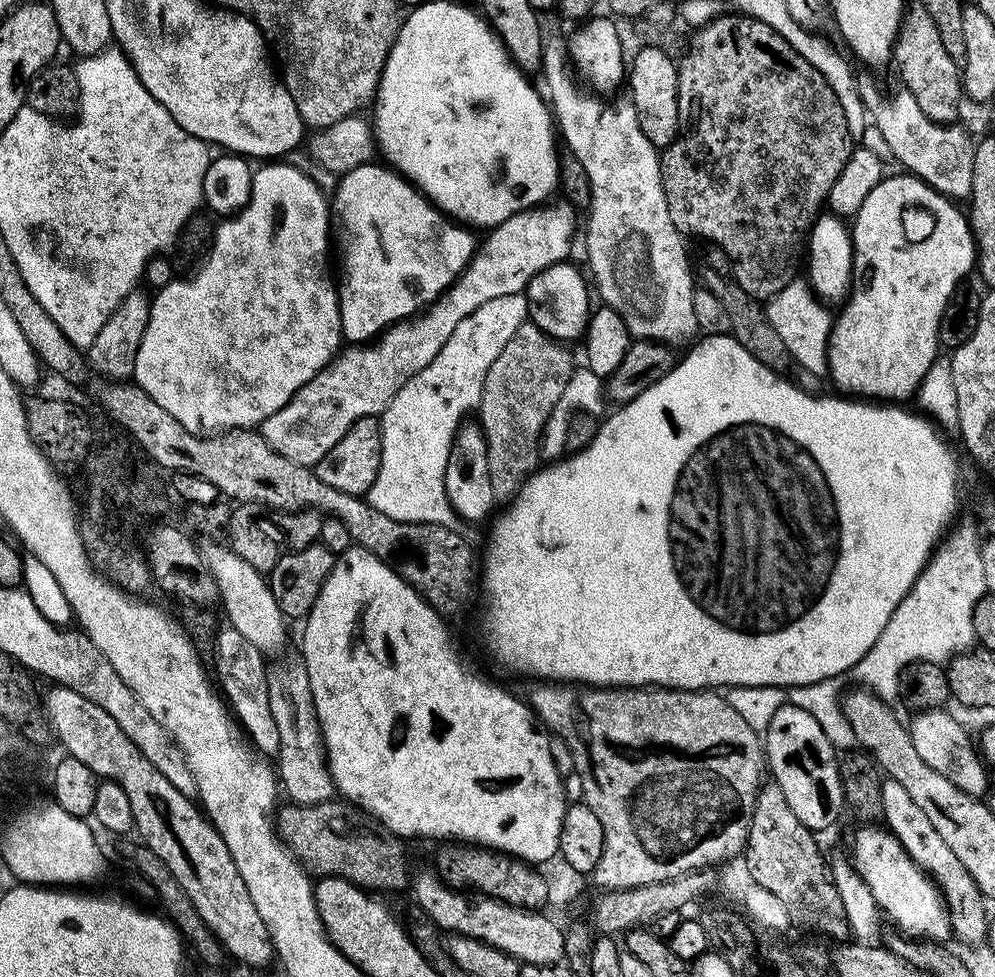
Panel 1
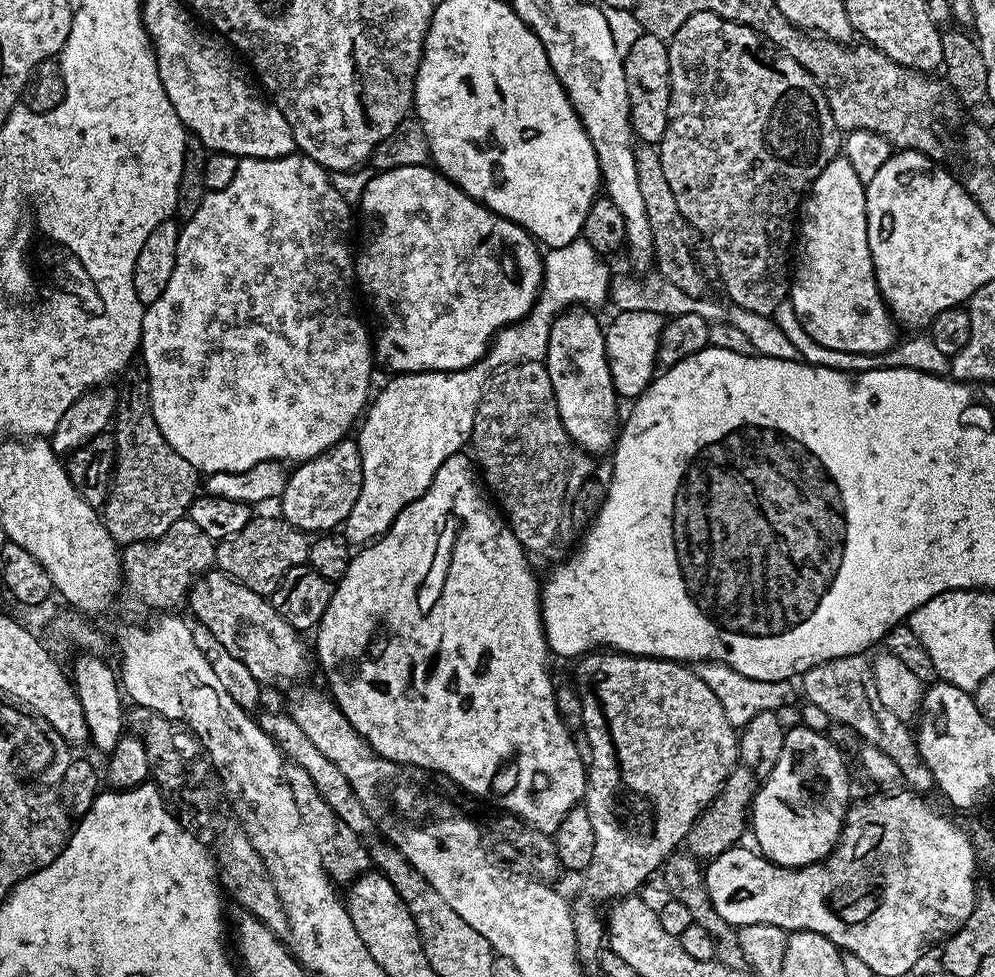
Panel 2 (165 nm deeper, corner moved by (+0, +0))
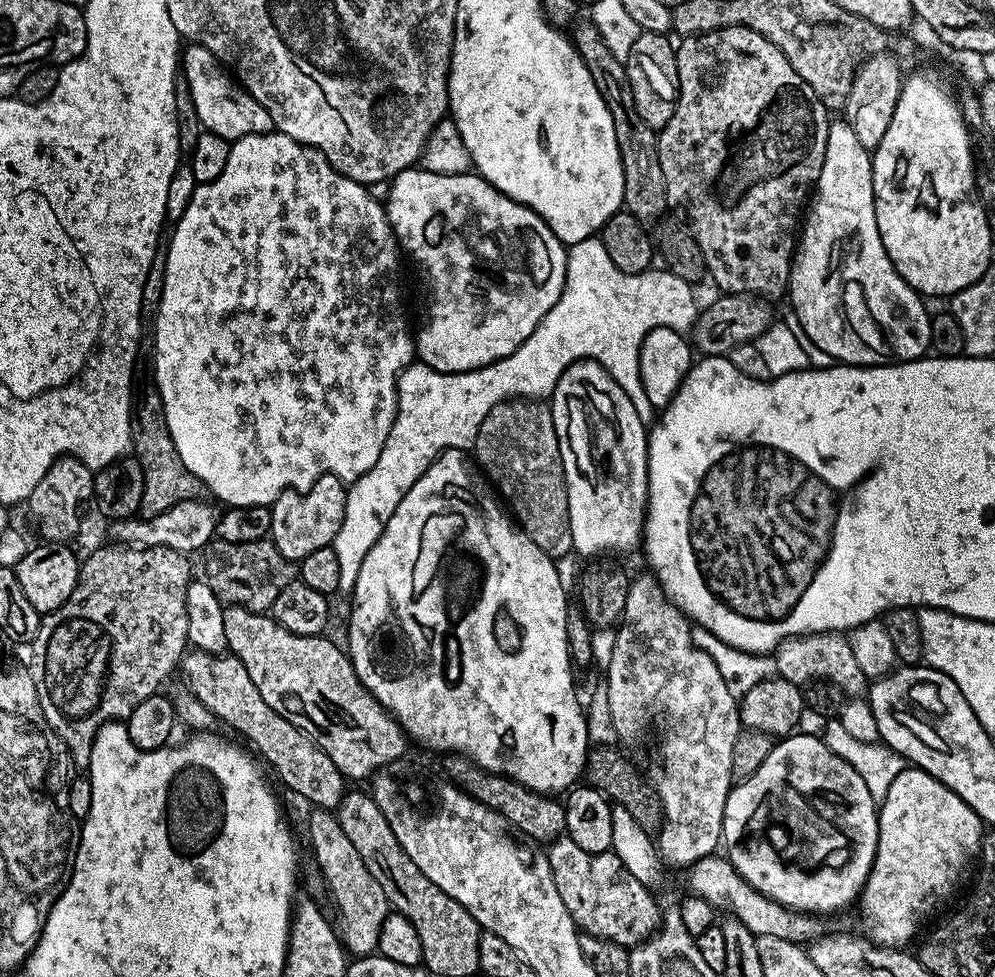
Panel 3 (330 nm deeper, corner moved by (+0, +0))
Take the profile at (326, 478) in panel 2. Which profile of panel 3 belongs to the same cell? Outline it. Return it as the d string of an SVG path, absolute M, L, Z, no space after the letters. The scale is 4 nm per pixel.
M337 476L318 478L310 487L300 490L289 490L271 504L272 530L270 539L272 545L282 554L282 558L299 562L308 554L322 547L331 545L342 526L342 518L346 514L346 498L348 488L345 481Z

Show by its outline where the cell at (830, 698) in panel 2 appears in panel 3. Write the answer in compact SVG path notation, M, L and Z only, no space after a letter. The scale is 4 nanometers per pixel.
M810 632L806 636L792 636L778 645L774 657L776 675L795 684L804 686L813 680L829 680L852 698L865 691L866 677L854 658L854 650L850 650L847 639L839 632Z

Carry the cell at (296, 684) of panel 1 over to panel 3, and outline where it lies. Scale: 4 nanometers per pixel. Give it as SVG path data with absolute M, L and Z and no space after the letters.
M327 808L312 810L308 816L308 840L312 843L316 864L324 875L324 884L336 903L336 912L340 915L338 935L345 949L356 958L373 955L379 949L382 926L390 914L390 905L386 894L382 894L382 886L374 882L374 874L366 870L366 862L362 862L358 850L354 850L354 842L346 838L339 815Z

